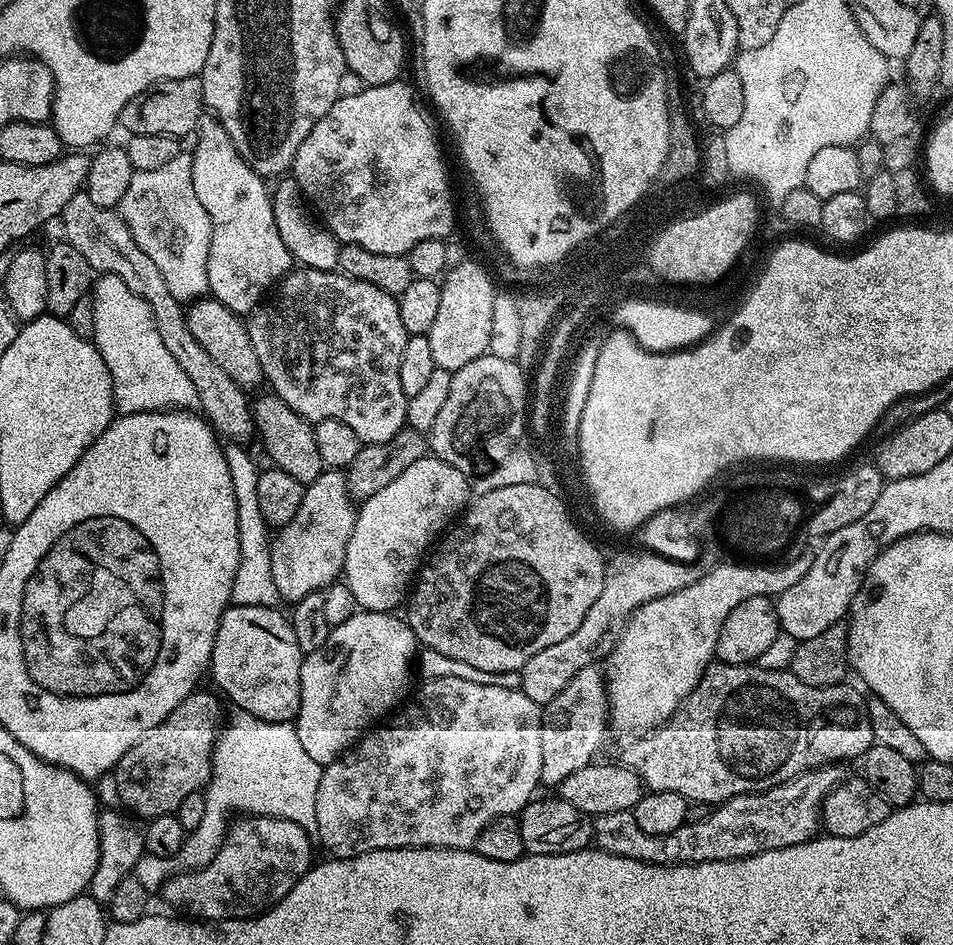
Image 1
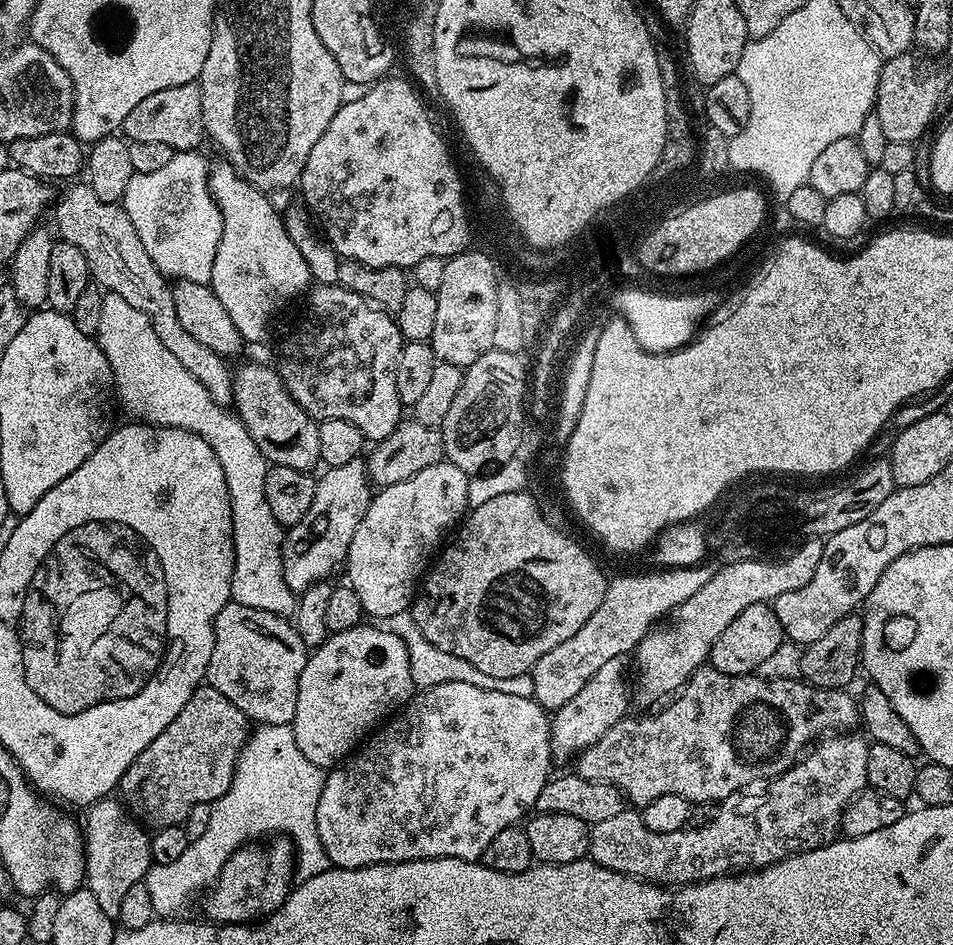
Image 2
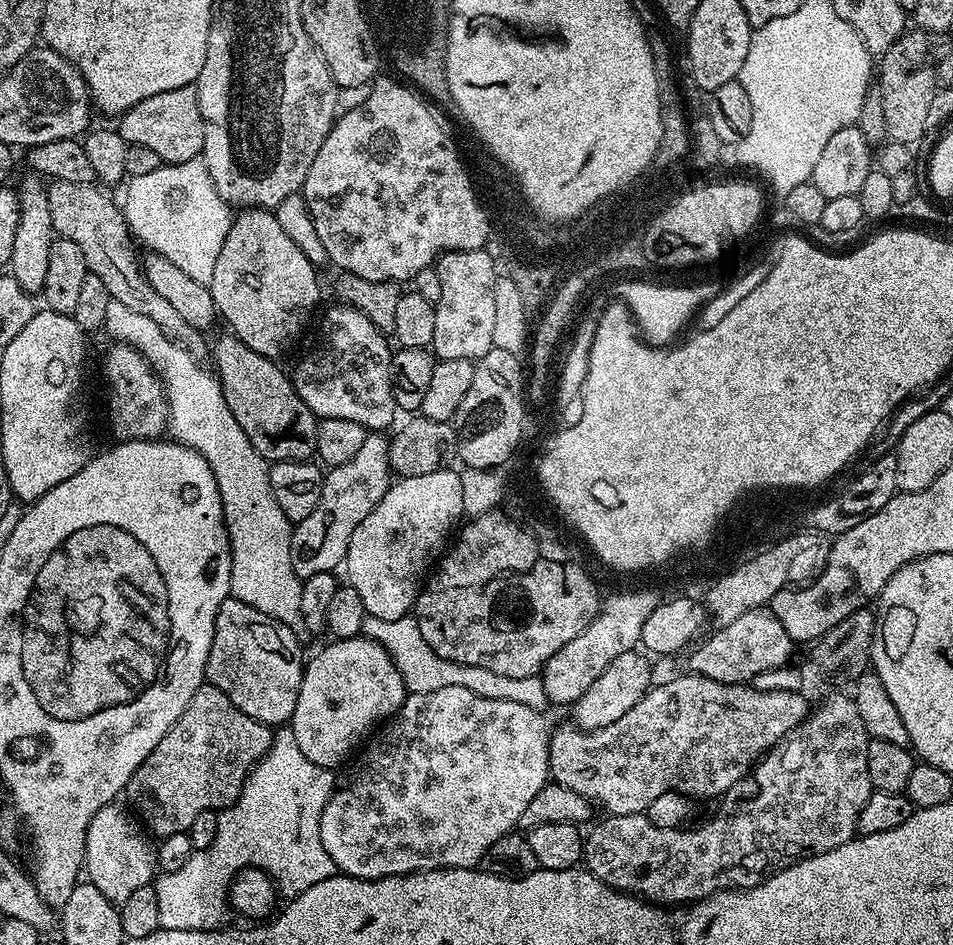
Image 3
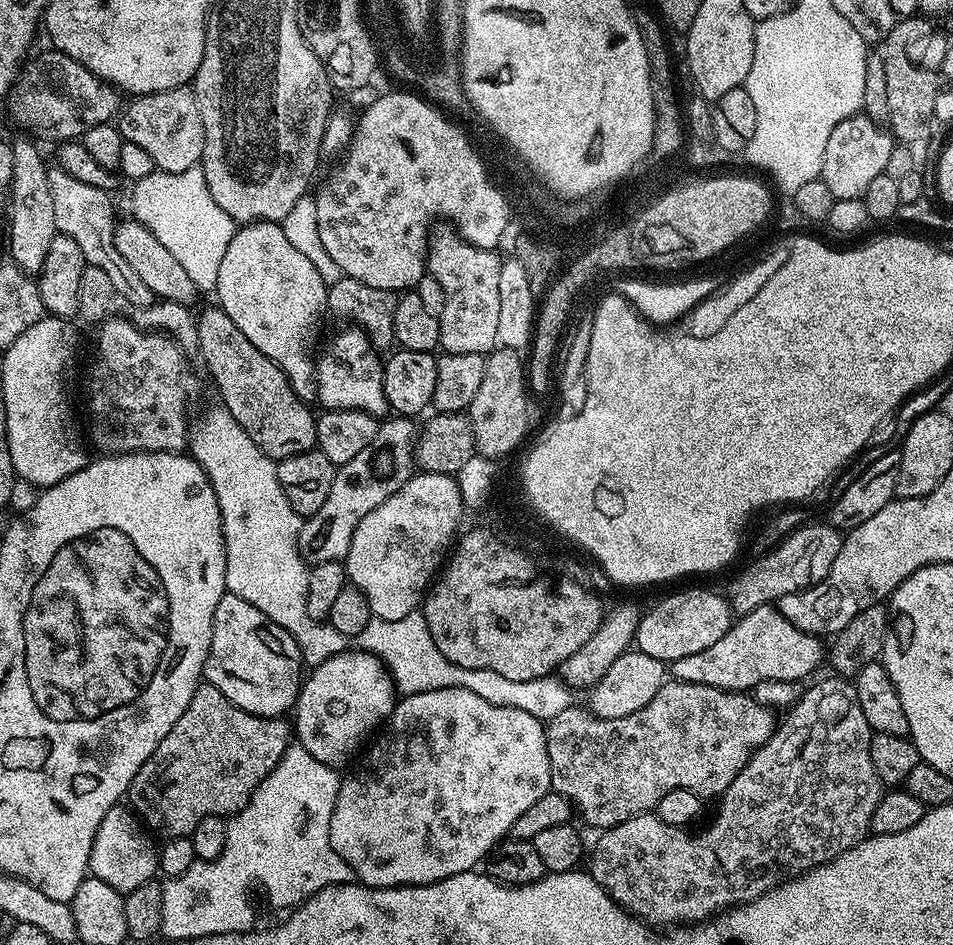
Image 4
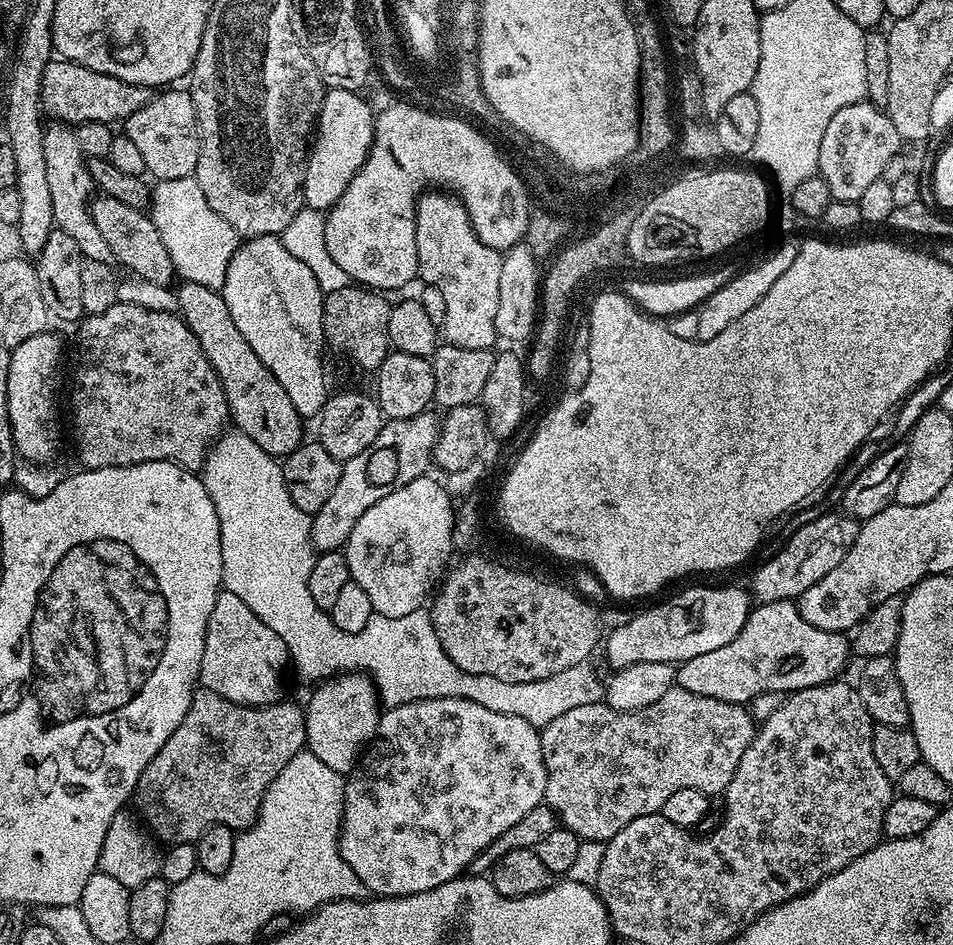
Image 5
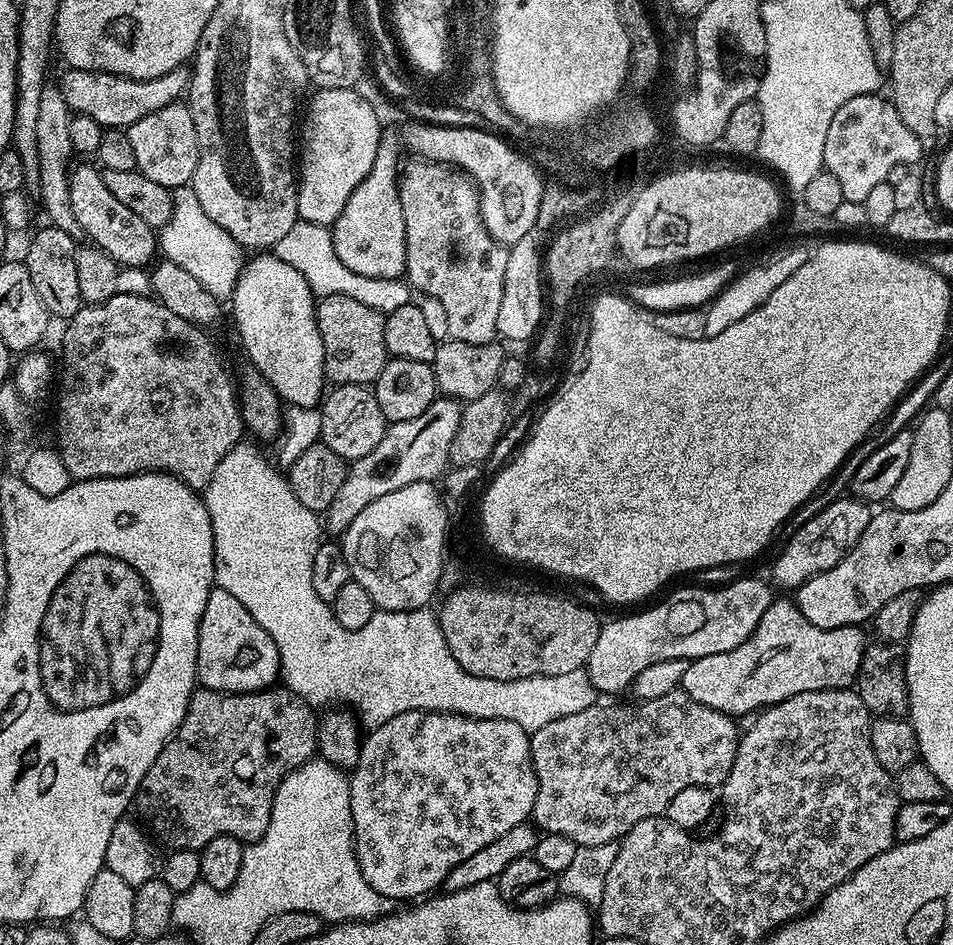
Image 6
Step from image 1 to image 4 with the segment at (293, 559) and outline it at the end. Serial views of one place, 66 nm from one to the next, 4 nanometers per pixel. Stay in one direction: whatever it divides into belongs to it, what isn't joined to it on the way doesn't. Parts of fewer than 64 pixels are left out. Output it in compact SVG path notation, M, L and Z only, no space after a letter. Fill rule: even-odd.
M388 418L377 427L372 447L361 450L350 462L339 465L326 502L300 525L300 556L305 564L343 561L350 550L354 530L370 510L382 506L414 474L414 445L418 428L408 418ZM379 448L392 448L392 457L380 457Z

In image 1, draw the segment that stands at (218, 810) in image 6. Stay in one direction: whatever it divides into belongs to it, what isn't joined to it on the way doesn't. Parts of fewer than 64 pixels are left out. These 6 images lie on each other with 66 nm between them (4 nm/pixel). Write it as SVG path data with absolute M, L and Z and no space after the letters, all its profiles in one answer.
M197 690L182 698L182 702L174 706L167 718L158 722L158 726L147 732L133 748L126 750L126 754L116 764L114 775L118 798L133 817L144 816L143 819L149 821L155 816L173 815L178 806L182 806L182 798L186 798L186 794L194 794L208 787L208 779L212 777L212 751L226 716L226 712L220 709L221 697L215 691L212 692Z

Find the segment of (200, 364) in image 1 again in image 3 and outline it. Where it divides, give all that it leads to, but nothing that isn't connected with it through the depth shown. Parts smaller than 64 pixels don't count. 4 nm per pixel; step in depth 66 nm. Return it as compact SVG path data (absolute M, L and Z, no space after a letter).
M53 180L47 185L48 197L50 198L50 218L52 219L52 230L57 237L75 242L82 250L82 255L86 257L86 266L89 273L96 276L104 283L106 290L111 294L113 300L122 302L122 306L126 306L130 310L134 310L134 314L143 314L145 318L150 318L150 322L160 327L160 332L164 335L165 340L171 340L172 343L181 348L184 347L189 357L204 358L209 355L210 344L206 339L205 333L198 328L191 328L185 320L178 315L170 306L170 302L166 302L166 298L162 298L162 294L158 294L158 290L154 290L154 286L150 286L150 282L146 282L144 270L141 261L138 259L138 252L132 249L134 245L134 237L128 231L128 224L124 220L124 213L121 205L116 204L107 196L103 187L96 184L83 184L82 182L62 182L61 180Z

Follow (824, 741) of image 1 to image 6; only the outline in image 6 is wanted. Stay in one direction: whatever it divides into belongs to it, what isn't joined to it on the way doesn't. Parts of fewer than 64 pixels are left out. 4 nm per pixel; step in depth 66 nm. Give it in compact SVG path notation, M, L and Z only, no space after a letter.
M683 690L631 703L597 702L586 710L578 710L578 714L554 718L554 722L546 722L546 726L531 733L538 794L530 820L541 833L566 834L566 838L582 847L617 843L640 820L663 816L670 798L686 790L686 786L715 789L723 785L730 774L730 766L734 766L742 735L733 717L702 706L702 702L694 702Z

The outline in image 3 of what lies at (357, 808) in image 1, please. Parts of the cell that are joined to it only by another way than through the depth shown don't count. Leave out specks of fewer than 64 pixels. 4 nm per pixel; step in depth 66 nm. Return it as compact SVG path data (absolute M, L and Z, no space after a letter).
M442 686L442 690L405 695L404 705L392 717L379 725L378 731L359 749L355 759L335 777L334 787L322 810L322 822L320 823L322 846L326 846L326 854L330 854L334 866L345 876L363 880L403 876L406 872L418 872L429 868L477 867L486 854L486 850L490 850L490 846L494 846L498 838L502 838L519 825L522 810L526 810L534 794L538 794L538 790L542 790L542 786L549 783L548 737L550 727L548 728L547 722L544 721L544 715L541 709L522 706L519 702L508 702L502 698L484 698L482 694L474 694L474 690L466 690L466 686Z

